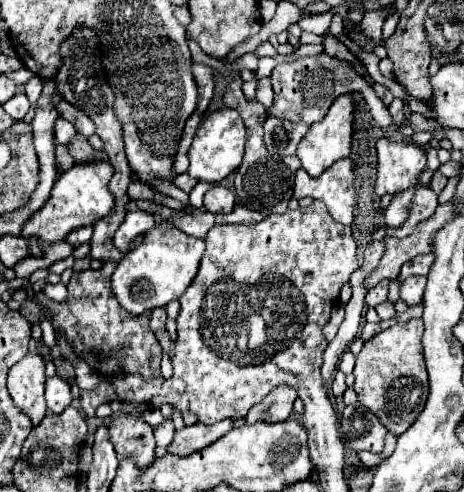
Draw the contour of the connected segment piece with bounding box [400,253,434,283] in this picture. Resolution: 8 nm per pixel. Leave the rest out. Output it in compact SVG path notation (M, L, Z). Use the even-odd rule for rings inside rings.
M432 253L414 257L412 261L408 261L408 265L404 265L404 269L400 271L400 283L402 283L404 279L412 277L412 275L424 275L424 277L426 277L428 271L430 271L430 267L432 267L432 261L434 261Z

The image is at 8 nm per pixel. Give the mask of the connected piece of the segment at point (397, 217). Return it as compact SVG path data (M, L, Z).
M414 187L408 189L406 193L400 193L400 197L394 197L386 209L386 223L402 223L406 213L408 213L408 205L412 201L412 193L414 193Z

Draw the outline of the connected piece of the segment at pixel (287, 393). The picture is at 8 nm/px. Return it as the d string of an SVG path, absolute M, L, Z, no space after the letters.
M276 387L268 397L264 397L264 401L256 403L248 415L246 415L246 423L258 423L258 421L266 421L266 423L276 423L276 421L284 421L292 415L292 403L296 401L296 391L294 389L286 389L286 387Z

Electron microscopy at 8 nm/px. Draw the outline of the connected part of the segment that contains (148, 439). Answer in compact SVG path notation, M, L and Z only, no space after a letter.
M118 415L108 433L118 459L132 459L138 469L146 469L154 461L154 433L140 417Z

